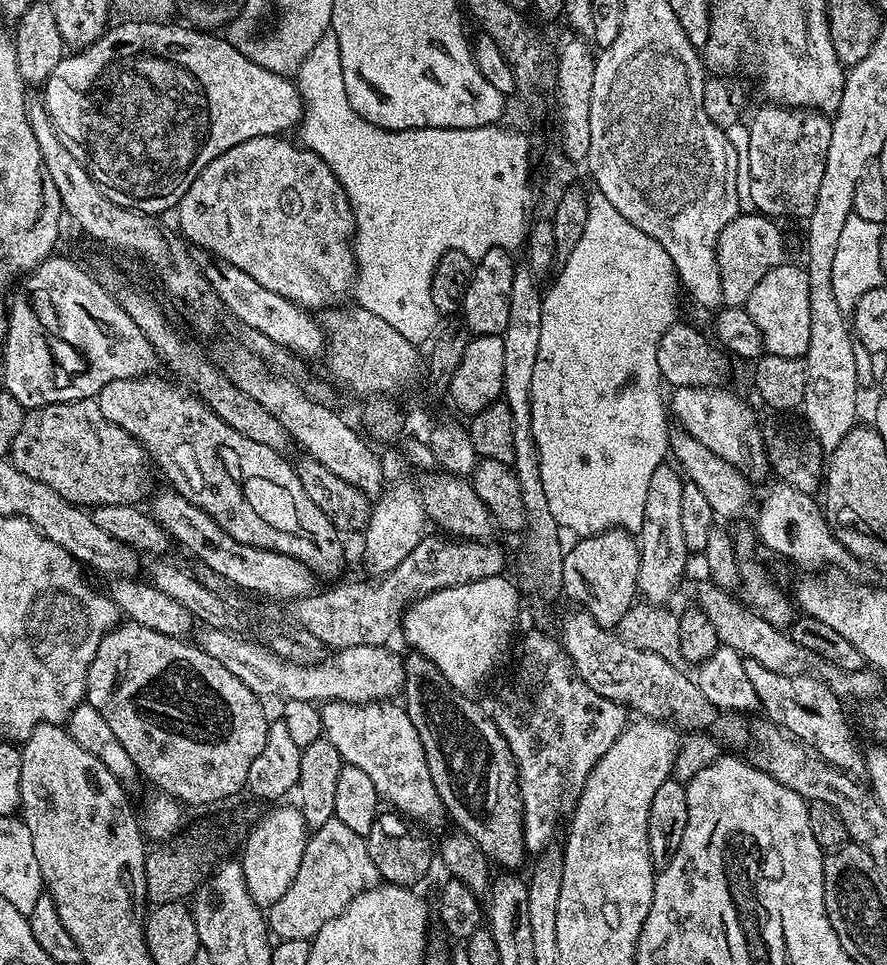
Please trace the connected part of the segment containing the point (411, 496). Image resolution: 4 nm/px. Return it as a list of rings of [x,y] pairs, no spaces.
[[[414,482],[390,484],[373,503],[370,520],[362,534],[362,562],[369,575],[367,577],[372,580],[381,579],[396,569],[399,562],[418,546],[426,534],[424,524],[426,525],[426,517],[417,485]]]

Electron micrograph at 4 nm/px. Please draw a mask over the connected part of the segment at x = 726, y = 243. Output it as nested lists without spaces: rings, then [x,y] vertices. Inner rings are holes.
[[[741,214],[722,230],[716,247],[716,257],[720,267],[720,284],[724,287],[723,303],[730,308],[747,305],[750,294],[754,294],[754,286],[766,278],[774,266],[785,263],[784,236],[775,219],[759,214]]]

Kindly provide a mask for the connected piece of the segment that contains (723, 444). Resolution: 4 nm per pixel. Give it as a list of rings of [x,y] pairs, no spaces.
[[[677,388],[670,396],[670,412],[681,429],[689,432],[706,450],[714,450],[718,458],[726,458],[736,468],[745,473],[760,472],[769,467],[766,455],[766,440],[760,436],[756,416],[748,404],[743,404],[736,396],[711,388]]]

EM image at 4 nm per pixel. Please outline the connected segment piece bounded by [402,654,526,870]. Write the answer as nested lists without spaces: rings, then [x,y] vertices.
[[[408,654],[404,662],[404,691],[402,704],[408,717],[414,722],[414,730],[418,730],[420,741],[426,754],[426,762],[430,766],[430,778],[434,782],[434,790],[438,790],[438,798],[444,803],[445,813],[450,817],[457,829],[465,832],[473,842],[484,851],[493,865],[501,864],[504,870],[520,870],[526,857],[524,847],[524,814],[520,810],[520,783],[516,773],[516,759],[512,757],[506,738],[492,721],[491,715],[475,704],[475,699],[455,692],[442,678],[442,670],[430,662],[430,658],[419,654]]]

